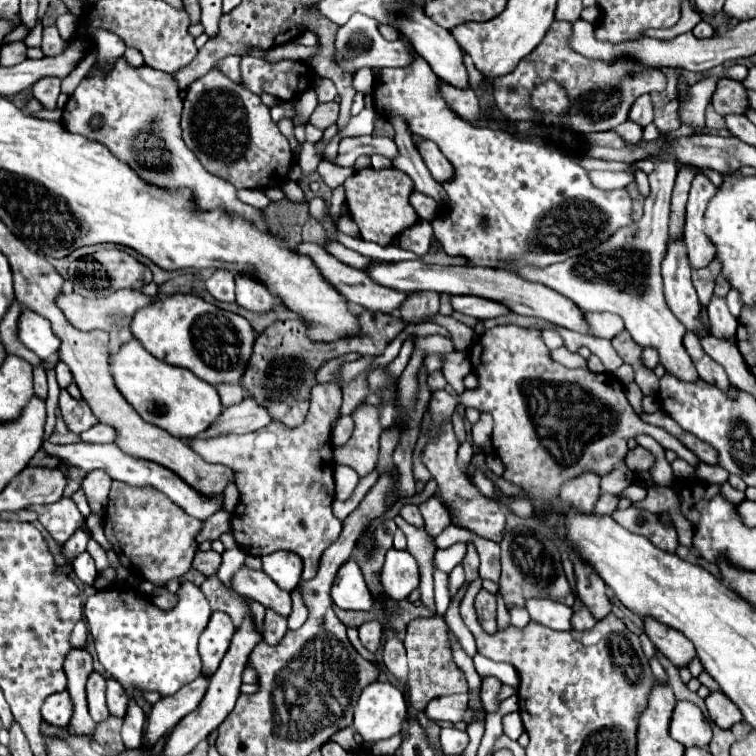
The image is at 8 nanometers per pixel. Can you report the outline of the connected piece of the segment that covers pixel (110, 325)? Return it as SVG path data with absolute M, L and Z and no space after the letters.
M65 287L55 303L57 307L63 311L63 315L67 317L67 321L79 329L79 331L93 331L93 329L103 329L103 331L109 331L109 333L115 333L123 327L129 327L131 325L131 319L133 315L145 307L147 303L151 303L153 297L147 297L143 295L141 291L115 291L111 293L109 297L101 297L101 299L87 299L87 297L81 297L77 295L71 287Z

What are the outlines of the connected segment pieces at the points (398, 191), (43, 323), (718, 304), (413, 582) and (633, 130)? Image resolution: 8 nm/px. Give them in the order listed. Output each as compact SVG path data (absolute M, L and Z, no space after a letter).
M363 167L355 171L345 181L345 205L349 217L357 223L363 241L373 241L381 247L389 247L405 229L419 221L415 209L409 205L409 195L413 193L413 181L409 175L395 167L373 169Z
M27 307L19 317L19 339L29 351L41 357L41 361L57 353L61 345L59 337L55 337L55 333L51 331L51 323L45 317L29 311Z
M713 297L707 307L707 315L709 315L709 333L713 337L717 337L717 339L733 339L735 337L737 319L729 313L725 299Z
M389 549L381 569L381 583L389 597L403 601L419 585L417 561L409 551Z
M633 121L621 123L621 127L617 127L615 131L617 131L619 137L623 137L623 141L627 141L629 145L631 145L631 143L639 143L639 139L641 139L641 135L643 135L643 127L639 127L639 125L633 123Z

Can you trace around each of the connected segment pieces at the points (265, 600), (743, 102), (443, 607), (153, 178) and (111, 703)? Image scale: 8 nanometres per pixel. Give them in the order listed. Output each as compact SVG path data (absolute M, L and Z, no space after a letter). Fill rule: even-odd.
M243 567L237 573L237 579L233 579L233 585L237 591L245 597L251 597L253 601L259 601L265 609L273 609L275 613L289 617L291 613L291 595L281 591L273 579L269 579L261 569L253 571Z
M725 77L719 81L711 103L715 111L723 117L731 113L745 115L745 111L751 107L747 99L747 89L741 83L733 83L731 79L725 79Z
M435 569L435 603L437 603L437 615L445 619L449 607L449 577L439 569Z
M121 57L109 75L95 71L95 75L79 83L63 109L63 125L71 133L81 133L93 141L105 143L109 151L131 165L137 175L159 187L189 187L201 209L225 207L227 211L245 215L251 221L265 221L259 209L237 199L237 189L229 181L211 175L199 159L195 159L195 153L181 137L181 109L183 99L171 75L165 75L163 71L149 71L149 67L133 69ZM95 115L103 117L103 123L97 129L89 123Z
M115 679L107 681L107 707L109 707L113 717L121 717L123 719L127 715L129 695L125 693L125 689Z

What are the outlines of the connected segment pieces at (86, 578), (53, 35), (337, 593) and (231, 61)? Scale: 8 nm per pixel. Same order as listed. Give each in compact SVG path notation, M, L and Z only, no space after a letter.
M81 553L79 557L75 557L73 561L73 571L77 575L77 579L83 583L83 585L93 585L95 577L97 577L97 571L95 571L95 563L93 559L89 557L89 553Z
M55 25L43 27L43 43L41 43L41 49L43 49L43 53L45 53L47 57L59 55L59 53L65 49L65 41L59 37Z
M353 559L341 565L333 589L331 599L341 609L353 609L353 611L371 611L373 599L365 585L365 579L361 575L361 569Z
M225 57L225 59L219 59L219 61L217 61L217 67L219 67L219 71L225 73L229 79L241 83L241 81L239 81L239 61L241 61L241 57Z

